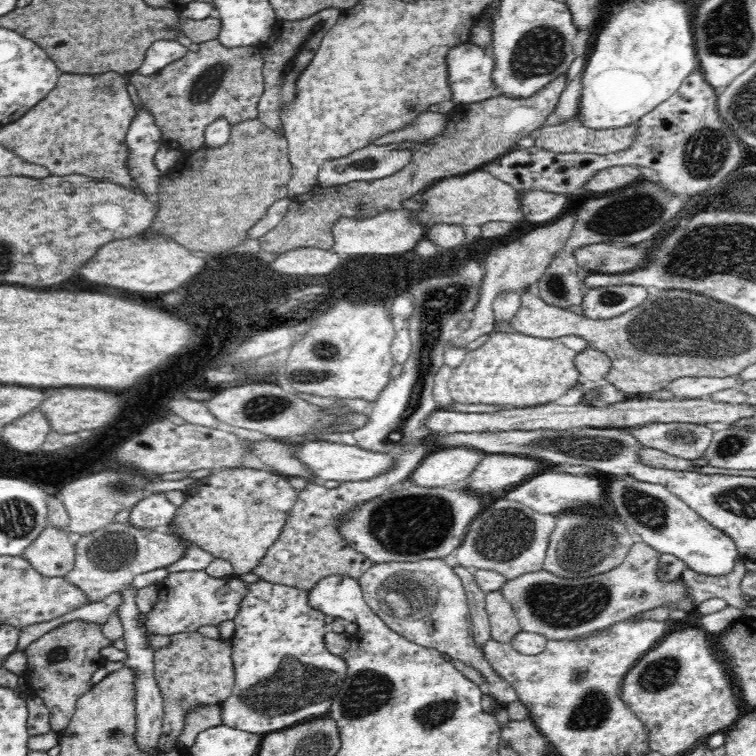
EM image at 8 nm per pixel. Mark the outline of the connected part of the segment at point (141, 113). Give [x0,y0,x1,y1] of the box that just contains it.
[126,102,181,194]

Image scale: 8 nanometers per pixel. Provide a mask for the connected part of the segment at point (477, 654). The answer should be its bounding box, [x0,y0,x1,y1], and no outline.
[358,559,519,708]

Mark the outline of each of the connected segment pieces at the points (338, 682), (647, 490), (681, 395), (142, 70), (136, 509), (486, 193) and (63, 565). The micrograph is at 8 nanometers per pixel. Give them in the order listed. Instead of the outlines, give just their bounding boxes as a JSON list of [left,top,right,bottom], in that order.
[[220,579,347,736],[609,476,745,576],[664,376,740,399],[133,40,188,76],[128,494,176,529],[415,170,525,230],[22,525,75,577]]

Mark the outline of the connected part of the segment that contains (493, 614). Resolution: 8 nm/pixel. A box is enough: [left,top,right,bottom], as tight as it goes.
[485,590,524,645]

